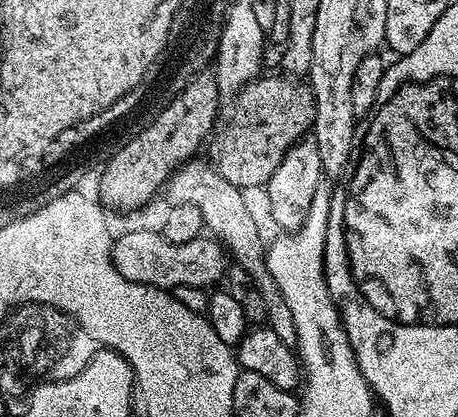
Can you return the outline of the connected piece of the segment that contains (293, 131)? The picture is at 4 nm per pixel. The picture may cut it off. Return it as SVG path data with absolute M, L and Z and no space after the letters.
M284 73L268 74L270 75L266 76L267 74L265 74L263 77L253 79L251 83L245 84L237 92L230 103L232 112L229 113L228 120L224 124L221 122L215 128L214 134L206 147L209 155L207 155L207 158L210 160L211 165L226 181L230 181L230 184L241 189L249 189L248 187L263 188L267 185L274 169L278 169L284 154L299 139L305 138L309 134L310 128L315 121L315 99L312 96L309 84L299 78L289 77Z

